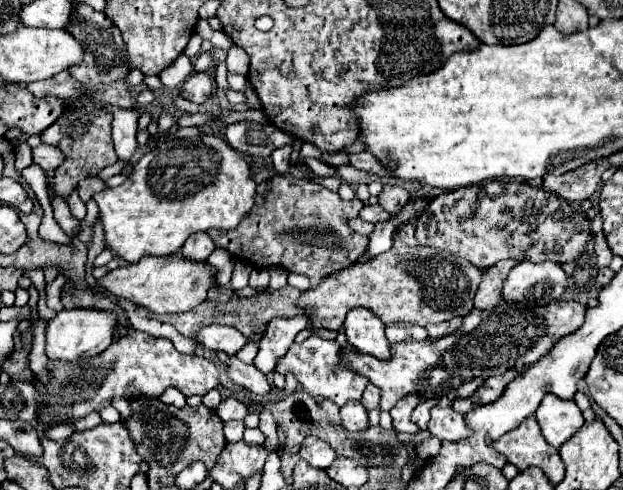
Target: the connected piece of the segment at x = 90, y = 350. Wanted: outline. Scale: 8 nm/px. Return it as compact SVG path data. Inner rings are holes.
M83 308L61 310L53 320L47 322L45 354L49 360L65 360L65 362L95 358L111 346L113 332L115 332L115 318L111 318L111 314L99 314L95 310L83 310Z

